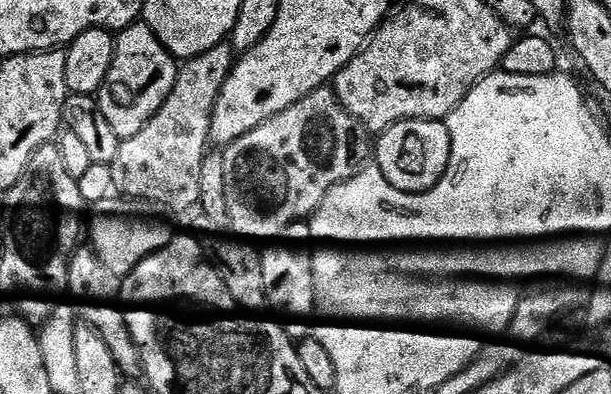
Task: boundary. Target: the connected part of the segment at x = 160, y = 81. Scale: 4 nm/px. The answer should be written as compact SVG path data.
M146 23L118 30L113 63L97 98L99 113L109 121L120 138L137 135L137 131L141 131L141 127L157 115L161 103L165 103L165 99L169 99L169 91L173 91L179 67L180 62L171 56Z

